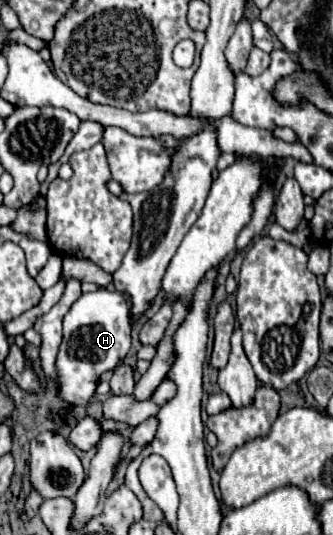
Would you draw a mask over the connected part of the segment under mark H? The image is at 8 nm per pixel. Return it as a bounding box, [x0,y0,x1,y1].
[58,289,130,407]

